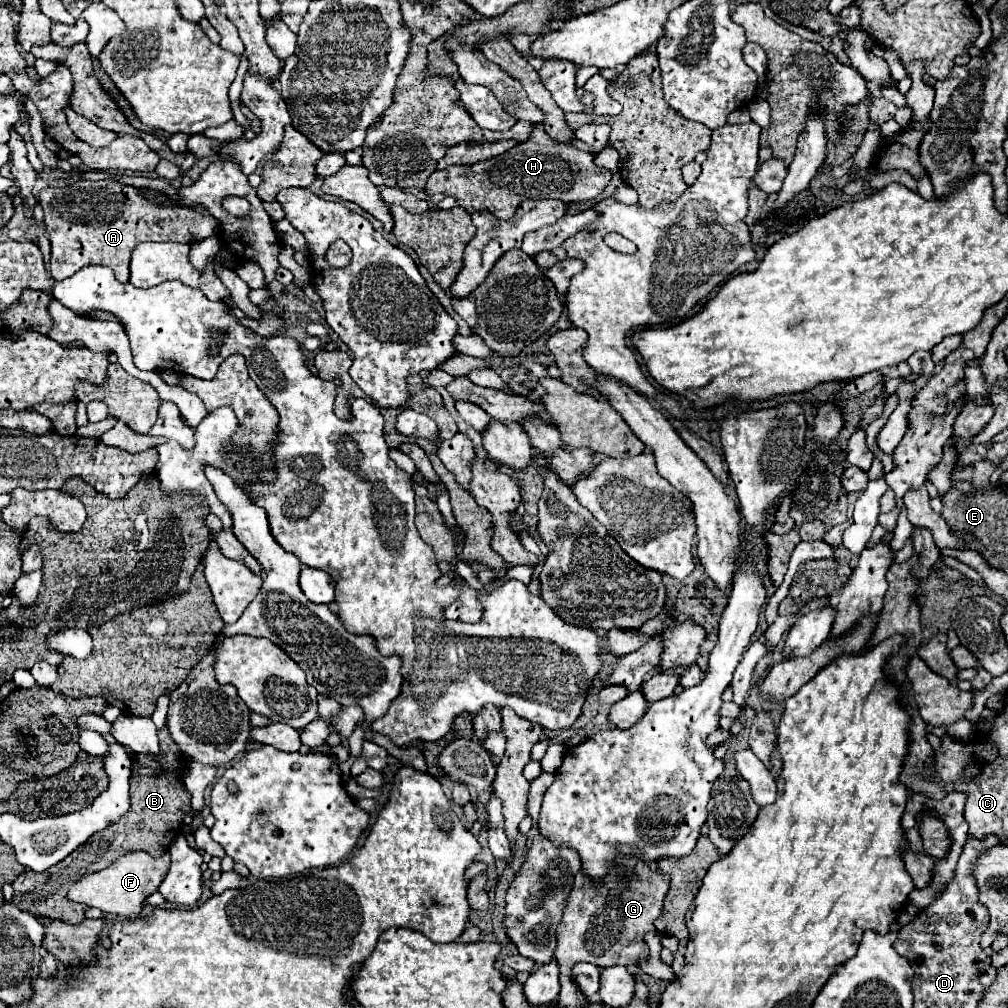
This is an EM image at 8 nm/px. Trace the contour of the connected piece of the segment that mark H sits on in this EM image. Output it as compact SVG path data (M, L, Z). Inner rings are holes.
M537 125L531 135L533 137L529 141L515 145L499 157L475 163L471 167L453 165L443 171L435 171L427 181L425 193L445 193L447 197L455 197L457 205L467 213L485 209L499 219L511 219L517 205L525 199L559 199L565 203L591 201L611 181L611 171L597 167L589 153L567 143L553 141L541 125Z

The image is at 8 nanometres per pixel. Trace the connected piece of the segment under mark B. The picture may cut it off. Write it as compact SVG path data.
M167 725L157 731L161 751L157 755L135 755L131 763L131 807L113 825L105 827L103 831L91 835L87 843L77 847L69 857L61 863L49 867L43 873L25 871L13 881L13 903L35 917L53 917L65 923L81 923L85 919L85 905L73 903L67 899L67 889L79 877L99 871L111 865L117 857L131 853L131 851L145 851L153 857L161 857L177 833L181 831L181 823L185 813L191 813L191 793L183 785L183 771L185 771L185 755L179 751L177 743L171 739Z

